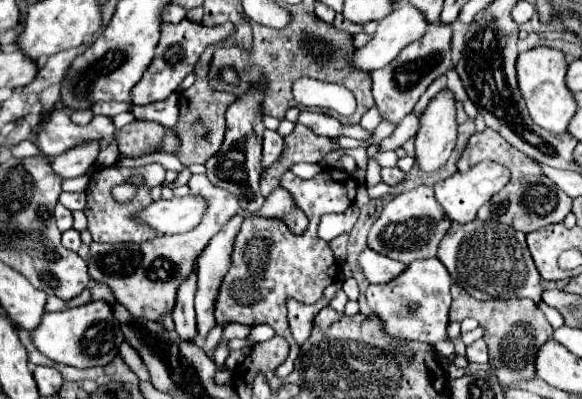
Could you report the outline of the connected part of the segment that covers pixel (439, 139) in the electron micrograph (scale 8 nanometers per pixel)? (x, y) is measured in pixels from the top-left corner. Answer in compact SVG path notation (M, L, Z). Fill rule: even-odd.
M443 87L421 115L421 127L415 135L415 161L423 171L435 171L447 163L457 139L457 109L455 95Z

